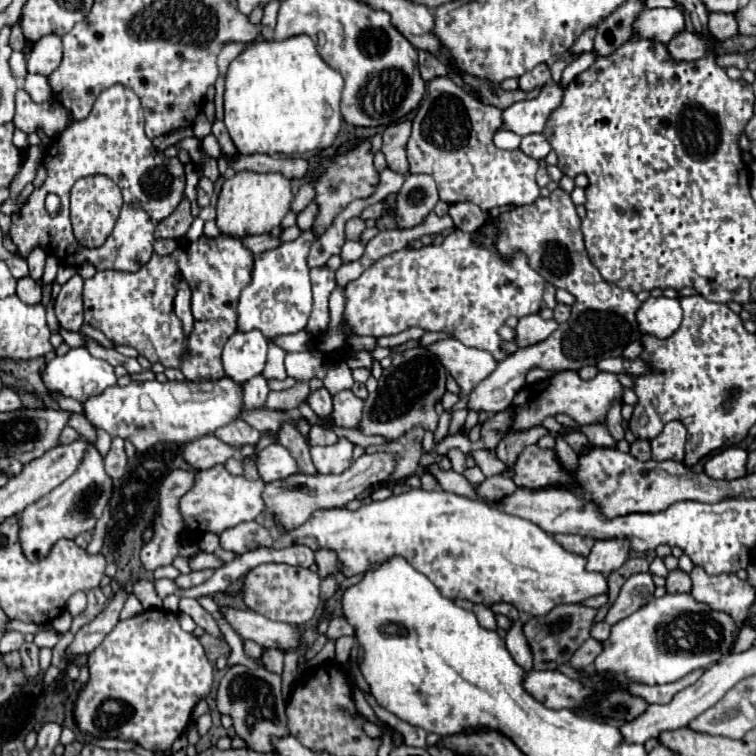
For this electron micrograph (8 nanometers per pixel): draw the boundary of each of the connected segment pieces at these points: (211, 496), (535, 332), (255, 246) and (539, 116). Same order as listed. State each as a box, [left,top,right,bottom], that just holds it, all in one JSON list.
[[179,464,265,542],[515,314,557,348],[243,234,283,254],[501,82,565,136]]

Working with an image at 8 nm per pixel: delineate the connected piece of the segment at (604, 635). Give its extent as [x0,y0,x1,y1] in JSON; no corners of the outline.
[590,621,611,642]

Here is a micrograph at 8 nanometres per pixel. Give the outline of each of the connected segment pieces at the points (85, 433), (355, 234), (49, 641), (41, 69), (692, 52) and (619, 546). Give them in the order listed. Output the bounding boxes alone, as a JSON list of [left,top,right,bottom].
[[69,414,97,442],[345,218,365,240],[35,628,61,648],[27,36,63,76],[667,32,705,60],[587,540,631,576]]

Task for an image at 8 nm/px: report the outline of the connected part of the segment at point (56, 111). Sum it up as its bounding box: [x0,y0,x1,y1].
[13,90,71,138]

